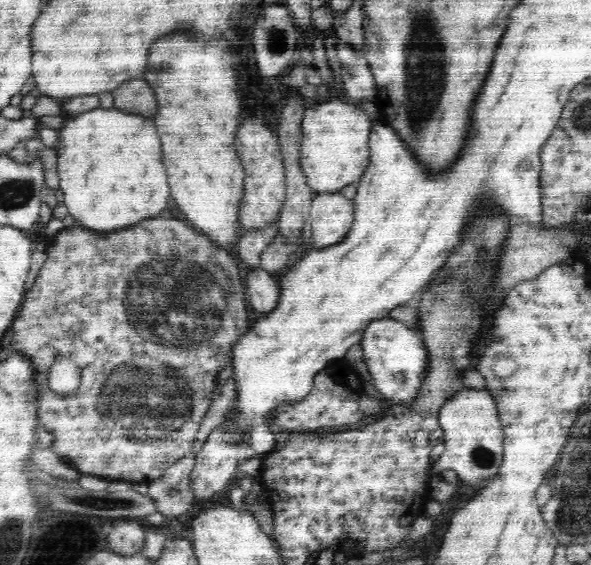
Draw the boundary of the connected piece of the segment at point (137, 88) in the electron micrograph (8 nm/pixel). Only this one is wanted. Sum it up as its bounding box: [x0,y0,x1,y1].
[112,80,157,119]

